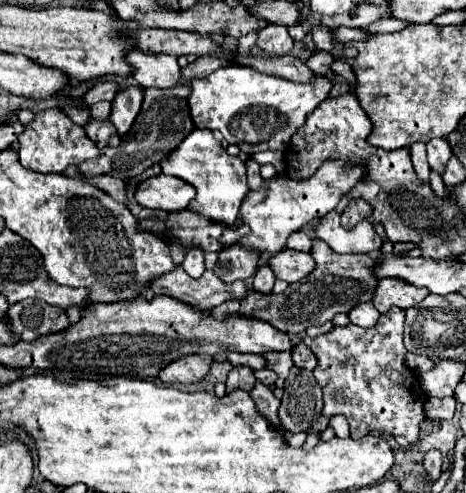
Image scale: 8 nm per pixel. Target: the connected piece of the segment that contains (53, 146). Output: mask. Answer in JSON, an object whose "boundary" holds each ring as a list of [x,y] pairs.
{"boundary":[[[58,108],[38,112],[34,122],[26,124],[26,130],[18,136],[18,144],[20,144],[20,150],[18,150],[20,164],[28,170],[34,170],[34,172],[62,174],[68,166],[72,166],[72,164],[78,166],[78,162],[92,160],[100,154],[100,150],[94,146],[94,142],[90,142],[90,138],[86,136],[84,128],[74,124]]]}

